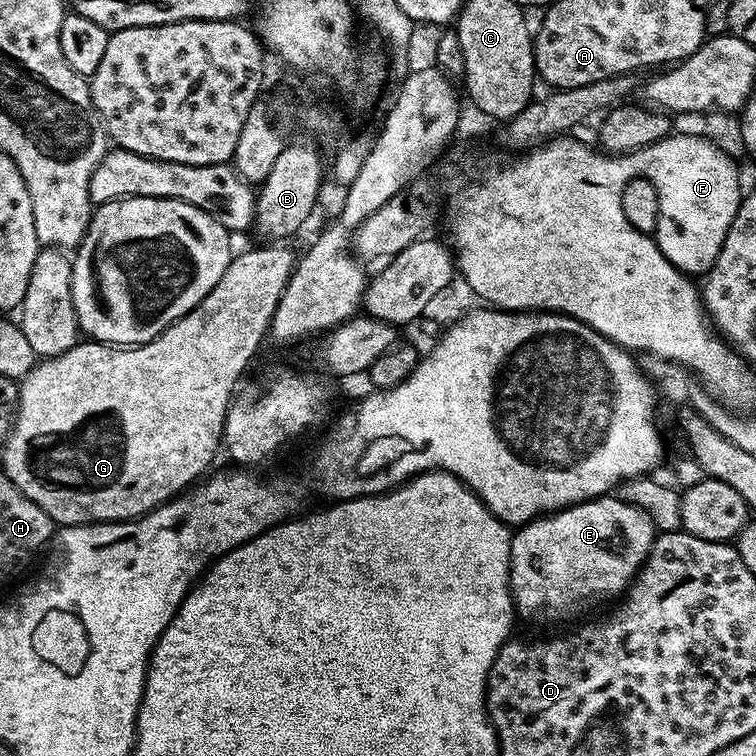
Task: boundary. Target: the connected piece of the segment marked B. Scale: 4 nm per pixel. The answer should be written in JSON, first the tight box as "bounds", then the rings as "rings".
{"bounds":[254,143,324,241],"rings":[[[285,143],[282,154],[274,158],[270,174],[266,174],[264,183],[259,185],[254,232],[261,236],[261,241],[283,241],[288,238],[284,236],[294,235],[311,218],[316,208],[316,199],[320,196],[320,183],[324,180],[324,164],[320,161],[319,152],[321,149],[315,143],[312,144]]]}

